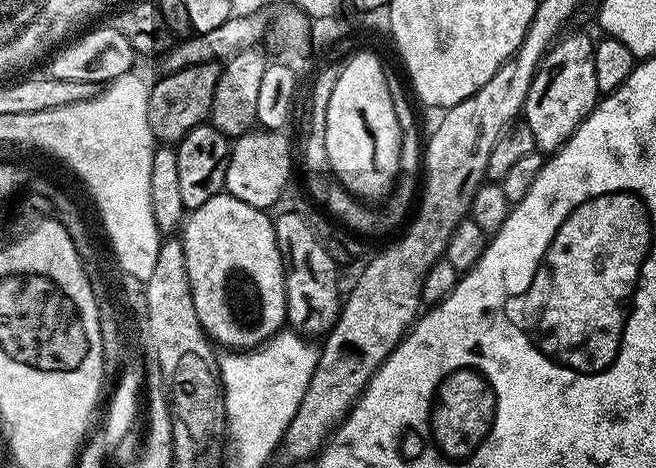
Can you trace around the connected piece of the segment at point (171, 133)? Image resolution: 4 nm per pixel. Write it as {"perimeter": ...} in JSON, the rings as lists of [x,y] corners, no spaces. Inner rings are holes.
{"perimeter":[[[216,62],[191,64],[188,68],[161,75],[161,80],[151,85],[148,93],[148,121],[157,141],[168,146],[175,145],[190,130],[209,119],[220,69],[221,65]]]}

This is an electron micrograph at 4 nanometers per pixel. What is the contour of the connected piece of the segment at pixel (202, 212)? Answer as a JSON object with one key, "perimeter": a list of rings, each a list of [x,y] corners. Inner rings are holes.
{"perimeter":[[[227,191],[220,192],[210,198],[210,202],[202,202],[202,206],[191,209],[182,228],[182,239],[194,310],[198,310],[198,322],[202,322],[209,340],[217,345],[225,344],[223,347],[228,350],[259,348],[285,327],[288,299],[284,285],[284,256],[274,234],[273,217],[265,209],[250,206],[228,195]]]}

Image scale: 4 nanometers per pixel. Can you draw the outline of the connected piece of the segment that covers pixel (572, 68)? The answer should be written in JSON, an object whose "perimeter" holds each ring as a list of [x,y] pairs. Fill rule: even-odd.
{"perimeter":[[[584,32],[561,35],[540,62],[528,91],[522,113],[523,123],[530,126],[537,149],[544,154],[557,152],[572,137],[574,130],[596,109],[602,93],[594,78],[594,40]]]}

